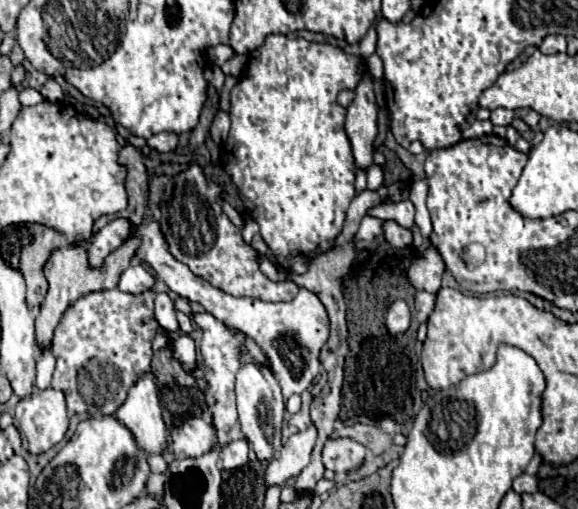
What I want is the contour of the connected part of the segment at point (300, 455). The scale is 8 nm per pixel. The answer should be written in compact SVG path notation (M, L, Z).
M308 426L304 432L290 436L284 444L280 454L268 464L266 482L268 486L282 484L286 478L296 478L304 466L310 462L310 452L316 444L316 426Z

